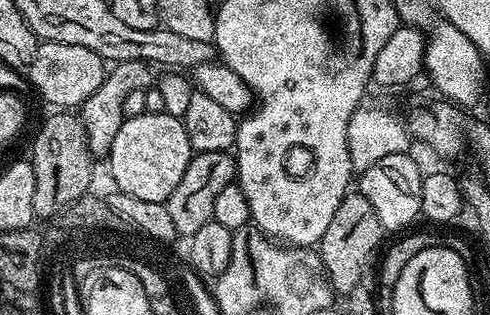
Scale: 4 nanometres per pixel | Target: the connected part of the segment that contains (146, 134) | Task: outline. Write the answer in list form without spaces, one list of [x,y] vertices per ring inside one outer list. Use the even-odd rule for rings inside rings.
[[[148,113],[132,119],[124,118],[111,146],[111,179],[116,183],[114,186],[129,193],[129,197],[166,203],[173,189],[177,189],[177,181],[185,177],[185,169],[192,154],[189,137],[185,133],[180,116]]]

